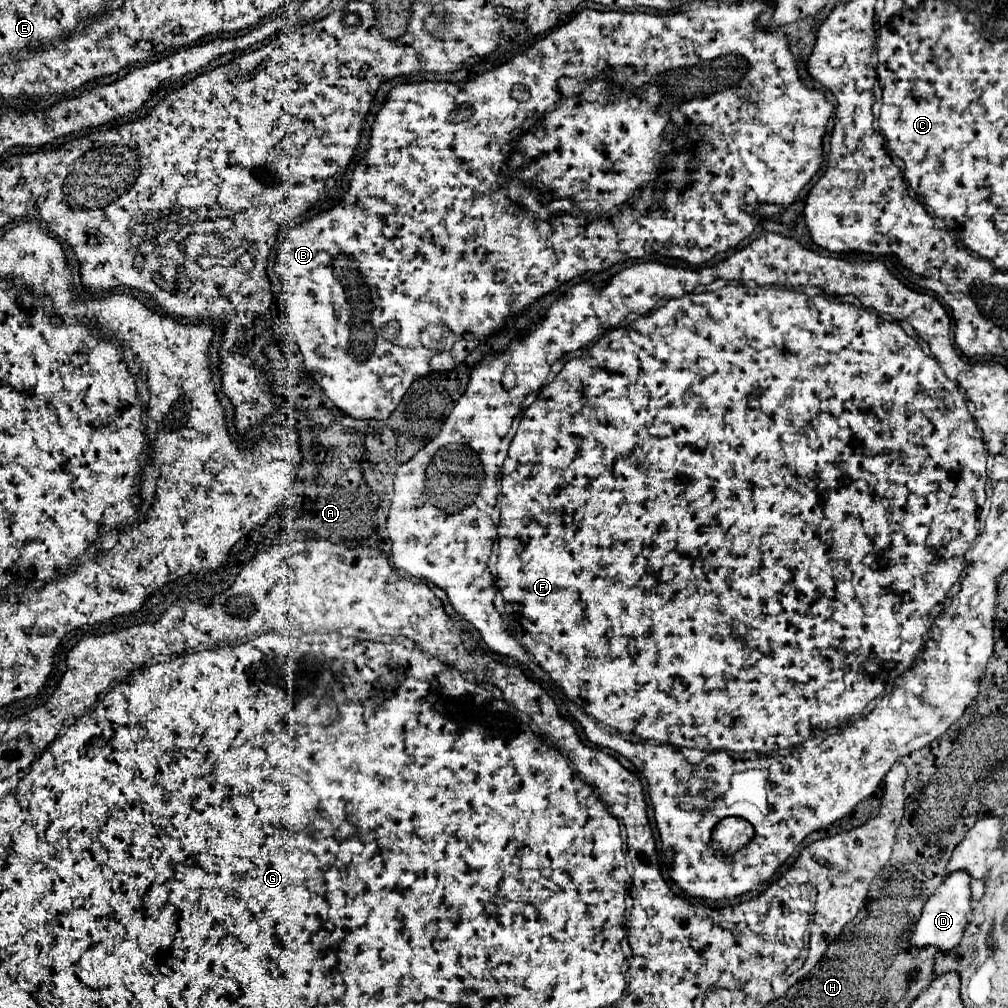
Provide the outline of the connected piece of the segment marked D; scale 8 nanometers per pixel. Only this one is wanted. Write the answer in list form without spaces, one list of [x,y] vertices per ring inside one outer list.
[[[953,872],[945,878],[945,882],[929,896],[929,900],[923,906],[923,914],[919,922],[915,924],[911,944],[917,948],[935,946],[939,952],[951,952],[963,938],[963,932],[967,928],[967,916],[971,912],[971,890],[969,890],[971,878],[967,872]]]

